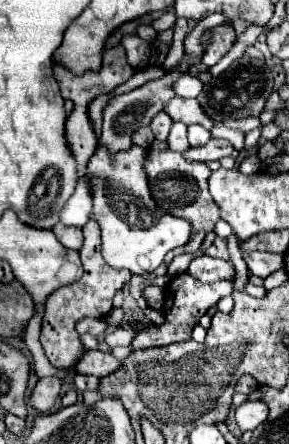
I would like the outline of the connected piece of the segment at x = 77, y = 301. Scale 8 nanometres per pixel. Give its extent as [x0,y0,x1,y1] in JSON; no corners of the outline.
[42,221,132,369]

